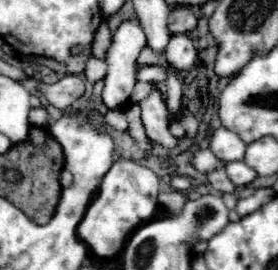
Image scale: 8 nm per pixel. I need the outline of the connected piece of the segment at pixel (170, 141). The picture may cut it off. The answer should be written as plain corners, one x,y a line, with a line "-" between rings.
151,93
147,99
141,101
141,123
145,127
145,133
151,141
161,143
163,147
171,149
179,143
177,137
169,133
169,121
167,121
167,109
161,101
161,93

